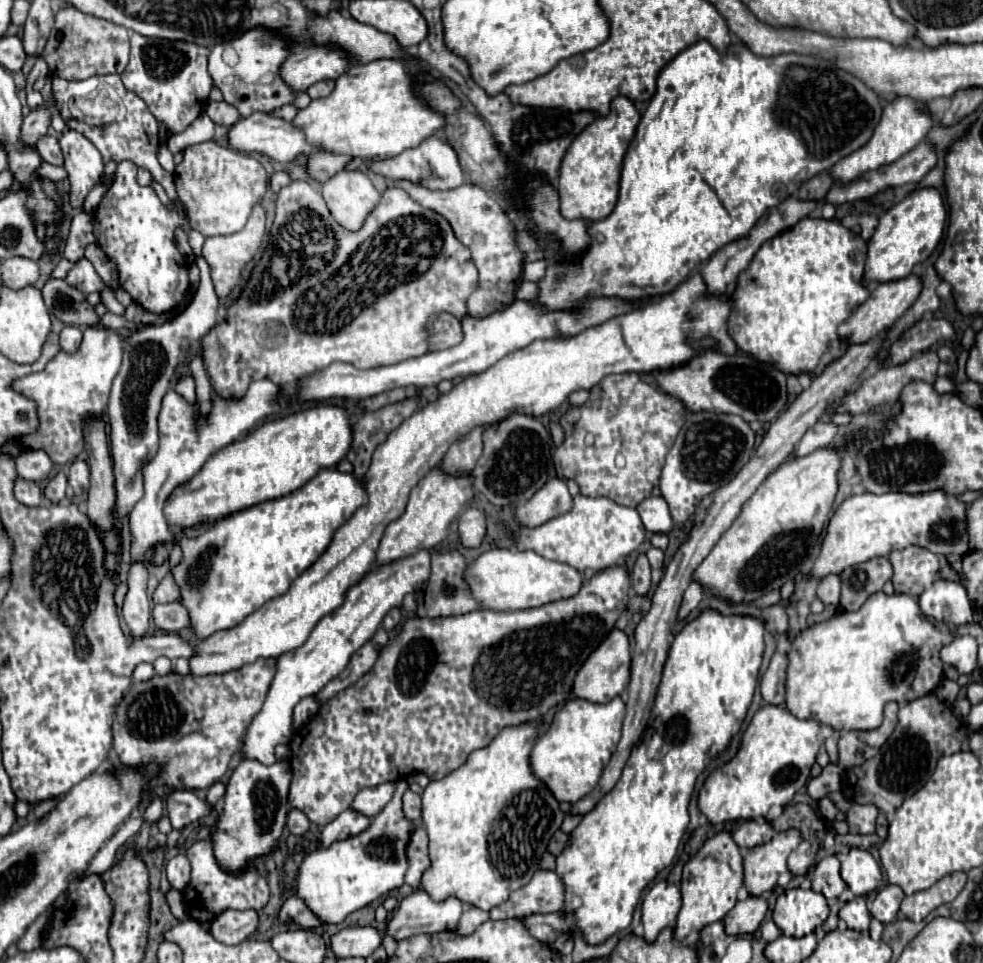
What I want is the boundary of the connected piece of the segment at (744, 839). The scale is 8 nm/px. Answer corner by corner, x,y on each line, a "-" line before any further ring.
746,820
740,824
740,828
732,834
734,842
740,848
752,848
758,844
768,842
774,836
774,830
768,822
756,822
756,820

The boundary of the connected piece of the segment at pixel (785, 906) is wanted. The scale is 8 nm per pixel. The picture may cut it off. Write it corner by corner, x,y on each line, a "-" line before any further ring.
792,888
778,896
772,918
784,936
802,938
828,918
826,898
814,890

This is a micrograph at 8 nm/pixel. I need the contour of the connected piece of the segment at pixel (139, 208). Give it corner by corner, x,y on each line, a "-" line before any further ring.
120,162
116,168
116,180
104,194
98,210
94,214
94,234
98,246
116,266
120,276
120,286
148,312
168,314
178,302
184,300
188,282
188,262
178,252
174,242
176,228
190,230
186,208
178,210
174,204
166,208
158,194
150,186
140,186
136,182
136,164

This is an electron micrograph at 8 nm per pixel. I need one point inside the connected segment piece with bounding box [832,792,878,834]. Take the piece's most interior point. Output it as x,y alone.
862,819

